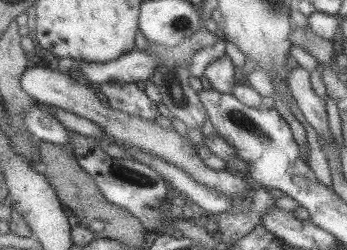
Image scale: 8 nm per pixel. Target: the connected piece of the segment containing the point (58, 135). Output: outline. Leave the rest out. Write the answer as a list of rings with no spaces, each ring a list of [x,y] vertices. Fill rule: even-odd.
[[[38,105],[30,109],[28,113],[23,113],[23,120],[34,139],[59,146],[71,144],[71,135],[61,121]]]

